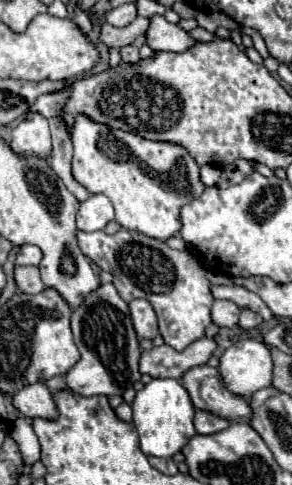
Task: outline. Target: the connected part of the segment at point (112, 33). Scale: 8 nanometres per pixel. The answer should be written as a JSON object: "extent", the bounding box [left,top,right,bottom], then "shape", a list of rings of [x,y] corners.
{"extent":[100,16,150,48],"shape":[[[138,16],[132,24],[124,26],[124,28],[114,28],[110,24],[102,24],[100,40],[106,46],[118,46],[118,48],[122,48],[122,46],[132,44],[138,36],[144,36],[148,26],[150,26],[150,18],[142,18],[142,16]]]}

